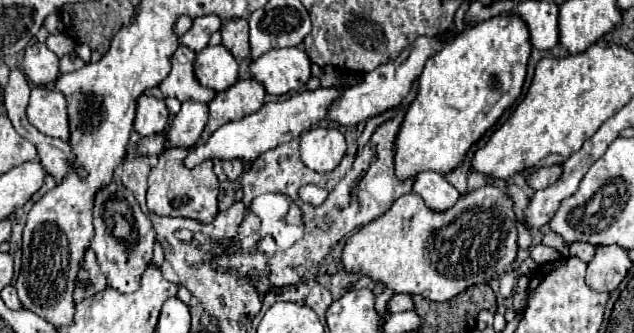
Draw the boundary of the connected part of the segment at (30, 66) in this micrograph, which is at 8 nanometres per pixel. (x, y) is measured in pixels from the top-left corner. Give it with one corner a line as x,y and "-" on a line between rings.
34,42
24,52
24,74
38,86
48,86
58,78
58,56
42,42

